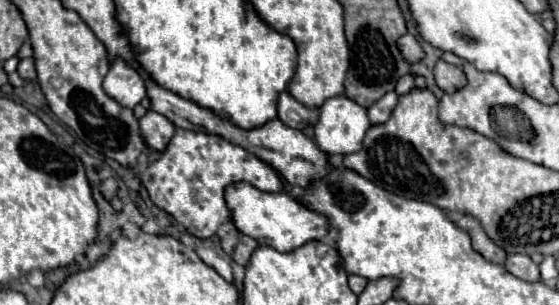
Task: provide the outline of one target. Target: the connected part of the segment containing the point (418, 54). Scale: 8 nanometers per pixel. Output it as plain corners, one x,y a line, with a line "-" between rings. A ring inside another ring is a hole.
404,34
400,40
398,40
398,48
402,52
402,56
414,64
414,62
420,62
424,58
424,50
422,46
418,44
418,40
412,36
412,34

